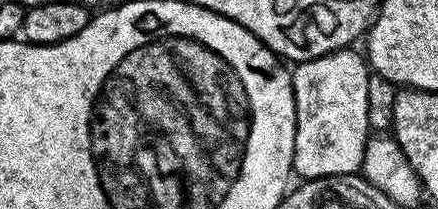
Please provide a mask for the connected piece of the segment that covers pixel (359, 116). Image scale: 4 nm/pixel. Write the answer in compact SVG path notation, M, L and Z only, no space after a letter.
M353 48L335 49L334 52L317 57L311 61L299 61L293 66L290 82L294 88L294 106L296 107L296 139L294 140L294 167L293 172L299 173L299 178L313 179L315 177L335 177L345 173L357 174L362 168L366 143L372 136L372 128L369 125L369 105L368 105L368 81L372 70L361 52L353 53Z

